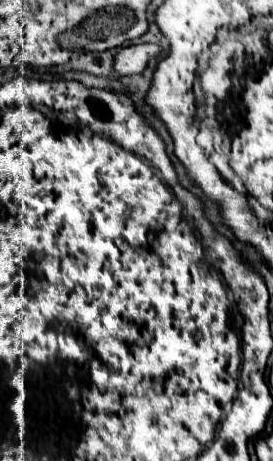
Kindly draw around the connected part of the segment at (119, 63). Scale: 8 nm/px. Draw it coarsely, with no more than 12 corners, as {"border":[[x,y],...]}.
{"border":[[149,43],[123,47],[115,55],[117,75],[135,75],[161,47]]}

